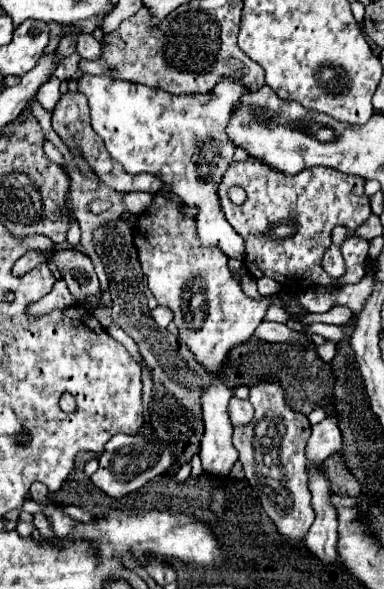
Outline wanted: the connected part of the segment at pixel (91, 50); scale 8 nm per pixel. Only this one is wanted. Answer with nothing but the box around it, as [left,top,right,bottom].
[78,34,102,60]

